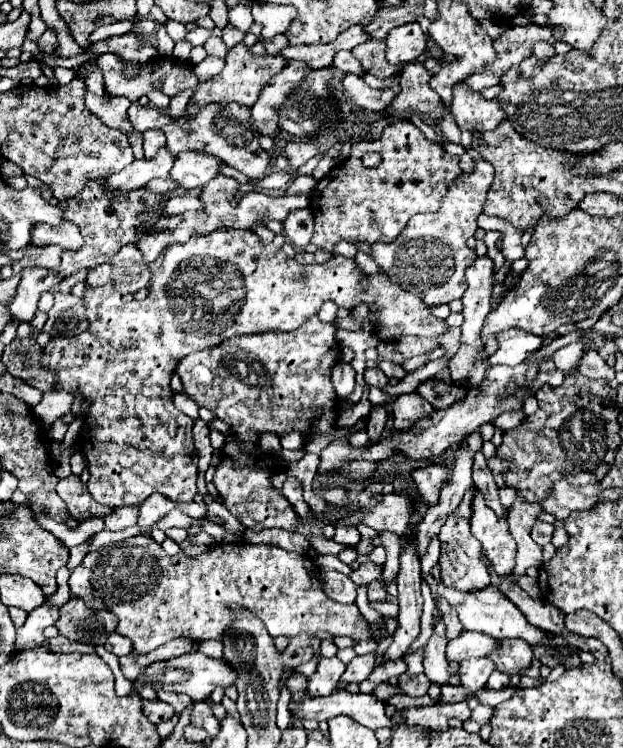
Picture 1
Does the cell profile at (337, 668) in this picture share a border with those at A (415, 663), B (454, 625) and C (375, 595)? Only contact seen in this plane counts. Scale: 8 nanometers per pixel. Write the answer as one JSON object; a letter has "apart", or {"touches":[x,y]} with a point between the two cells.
{"A":"apart","B":"apart","C":"apart"}

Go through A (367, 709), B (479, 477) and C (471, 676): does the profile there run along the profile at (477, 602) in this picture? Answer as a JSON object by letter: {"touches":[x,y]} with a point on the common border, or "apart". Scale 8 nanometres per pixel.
{"A":"apart","B":"apart","C":"apart"}

